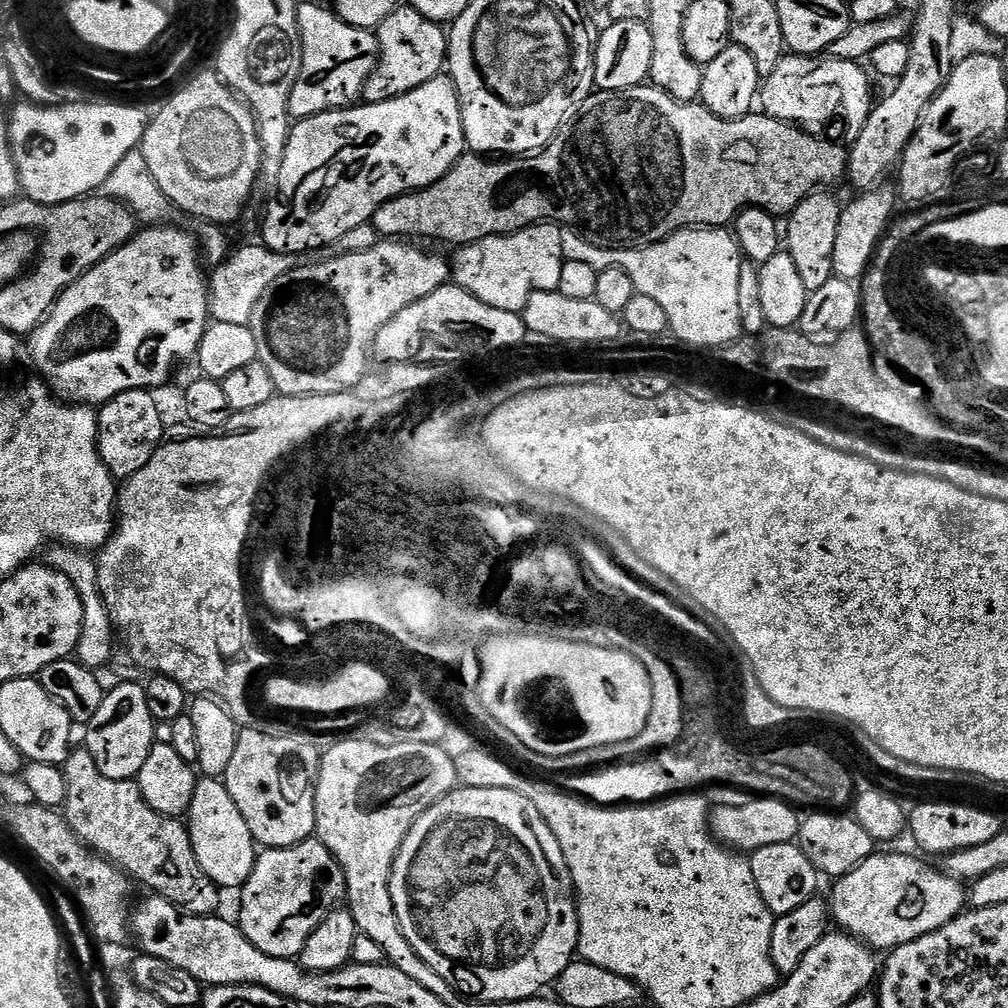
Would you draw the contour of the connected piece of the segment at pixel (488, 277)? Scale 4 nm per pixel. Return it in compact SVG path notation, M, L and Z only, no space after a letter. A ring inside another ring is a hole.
M536 222L530 227L511 233L491 236L480 239L476 243L463 245L457 249L455 258L452 258L453 281L457 287L474 294L488 306L511 312L523 311L529 294L534 292L556 291L559 275L564 265L564 251L562 250L563 229L554 222Z

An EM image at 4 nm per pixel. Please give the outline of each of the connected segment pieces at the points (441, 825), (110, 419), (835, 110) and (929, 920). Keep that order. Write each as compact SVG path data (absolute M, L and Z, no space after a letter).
M457 786L442 797L434 806L430 806L410 826L402 846L392 863L390 870L390 898L394 904L394 914L398 916L398 926L402 926L402 934L410 946L448 984L456 989L459 995L482 1002L486 1006L503 1006L515 1000L530 1000L541 995L544 987L555 985L556 979L570 966L578 952L578 914L576 913L576 893L570 890L572 875L566 866L566 858L562 854L562 846L558 846L558 838L554 838L554 830L546 826L546 818L538 814L538 806L530 802L530 798L522 798L514 790L486 790L485 788L466 788Z
M147 388L126 390L99 409L100 456L117 481L123 482L138 474L165 439L164 416L159 402L152 396L155 395Z
M785 54L774 74L763 81L763 111L775 120L785 120L804 130L820 130L816 128L824 128L835 120L841 120L848 127L847 139L856 140L874 107L872 88L868 85L869 73L860 68L863 67L855 60L840 60L831 54L823 58Z
M877 851L863 860L853 872L839 877L833 883L836 885L832 888L832 897L827 897L826 900L835 927L853 936L855 940L861 940L873 950L891 950L900 944L914 942L926 934L936 932L961 915L966 908L965 885L939 867L931 868L927 859L916 856L907 856L904 852Z

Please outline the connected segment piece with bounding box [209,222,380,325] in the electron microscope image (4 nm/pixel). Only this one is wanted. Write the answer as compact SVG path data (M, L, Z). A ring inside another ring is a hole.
M369 222L355 227L349 233L326 247L315 248L304 252L272 251L263 243L256 242L233 251L221 265L213 269L209 283L209 315L214 322L233 323L235 325L251 325L254 307L258 298L266 292L271 283L290 270L302 269L303 266L316 266L321 261L345 256L347 253L358 253L361 250L372 249L380 241L379 232Z

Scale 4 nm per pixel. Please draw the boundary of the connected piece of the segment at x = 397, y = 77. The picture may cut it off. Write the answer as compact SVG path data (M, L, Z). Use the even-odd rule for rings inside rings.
M407 6L394 9L378 29L380 60L368 84L363 99L369 104L398 98L445 71L448 63L448 37L445 29L430 18Z

